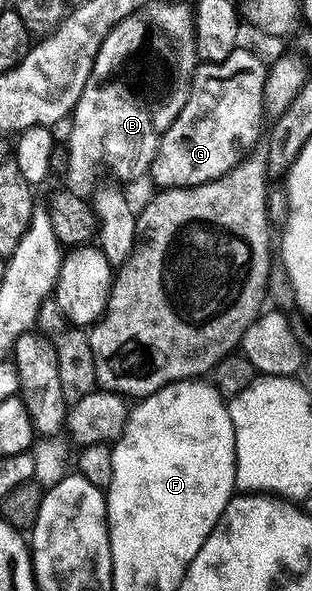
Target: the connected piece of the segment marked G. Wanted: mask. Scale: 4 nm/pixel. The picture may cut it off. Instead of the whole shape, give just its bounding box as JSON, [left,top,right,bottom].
[147,49,267,188]

